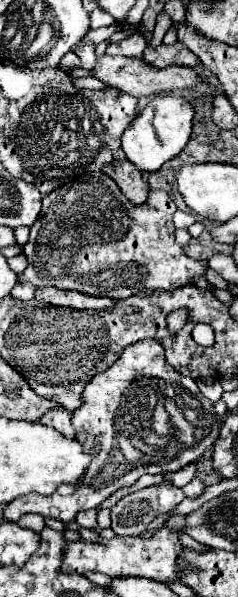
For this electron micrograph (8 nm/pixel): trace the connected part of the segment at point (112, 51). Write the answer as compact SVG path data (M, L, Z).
M133 34L133 36L129 36L129 38L121 40L121 42L115 42L115 44L111 42L107 46L107 54L109 56L133 56L133 58L139 58L143 54L145 46L147 46L145 36L143 34Z

